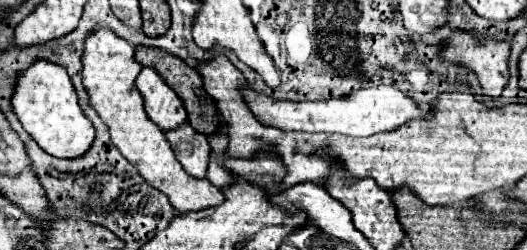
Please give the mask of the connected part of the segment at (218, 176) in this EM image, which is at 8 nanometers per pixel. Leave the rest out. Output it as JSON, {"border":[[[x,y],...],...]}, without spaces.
{"border":[[[210,163],[210,169],[206,173],[206,179],[216,185],[216,187],[224,187],[224,185],[230,185],[230,173],[226,169],[222,169],[220,165],[216,163]]]}

